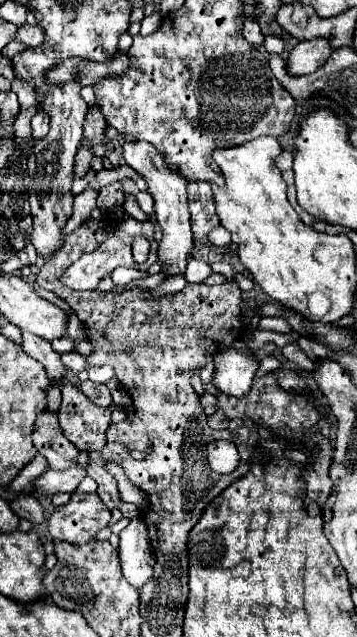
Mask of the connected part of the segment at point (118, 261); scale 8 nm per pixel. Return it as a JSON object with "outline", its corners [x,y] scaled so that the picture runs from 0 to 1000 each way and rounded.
{"outline":[[[350,341],[350,344],[345,344],[345,356],[317,356],[317,363],[322,363],[322,369],[311,369],[294,381],[283,381],[272,394],[261,394],[255,400],[244,400],[244,416],[238,416],[227,425],[199,425],[188,435],[182,435],[182,429],[176,429],[171,441],[176,441],[193,454],[266,454],[266,451],[277,447],[277,441],[283,441],[300,429],[311,429],[322,419],[333,419],[333,416],[345,416],[345,419],[389,419],[389,416],[378,413],[378,407],[373,407],[373,397],[367,397],[367,381],[373,381],[373,375],[378,375],[384,369],[412,372],[412,378],[423,381],[417,407],[412,407],[412,413],[406,413],[401,419],[417,419],[417,416],[434,413],[434,407],[440,407],[440,378],[431,375],[434,356],[426,349],[395,349],[384,347],[384,344],[373,344],[373,341]]]}

